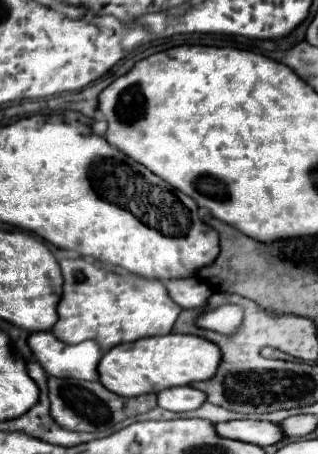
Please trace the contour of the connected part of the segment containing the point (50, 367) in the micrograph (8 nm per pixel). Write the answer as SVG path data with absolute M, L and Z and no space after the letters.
M37 331L29 335L27 343L47 375L85 381L99 379L97 363L103 353L97 341L67 345L59 341L51 331Z

